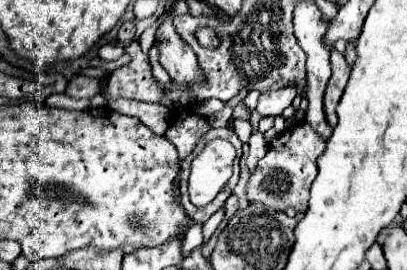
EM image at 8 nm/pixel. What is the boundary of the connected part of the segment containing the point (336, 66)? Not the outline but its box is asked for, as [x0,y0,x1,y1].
[325,49,351,127]

